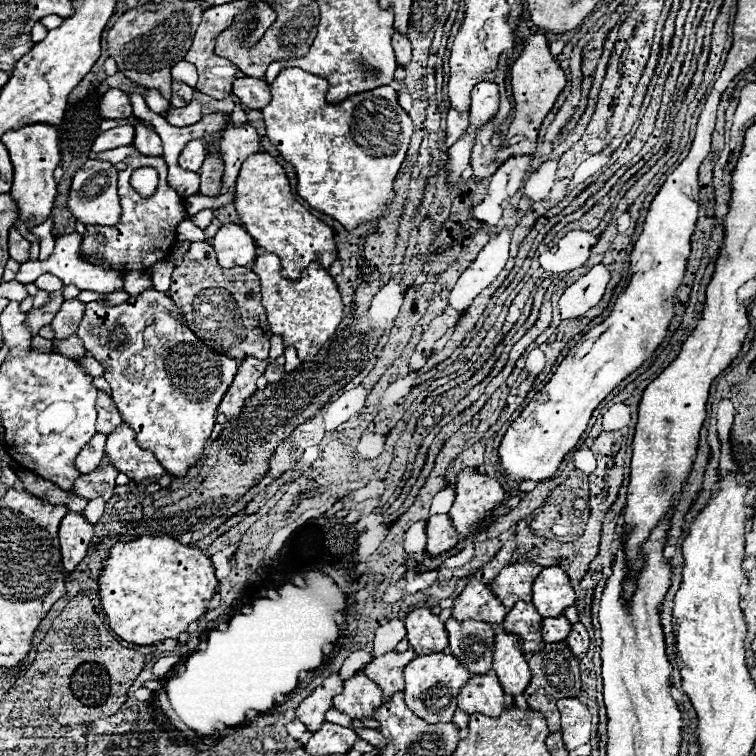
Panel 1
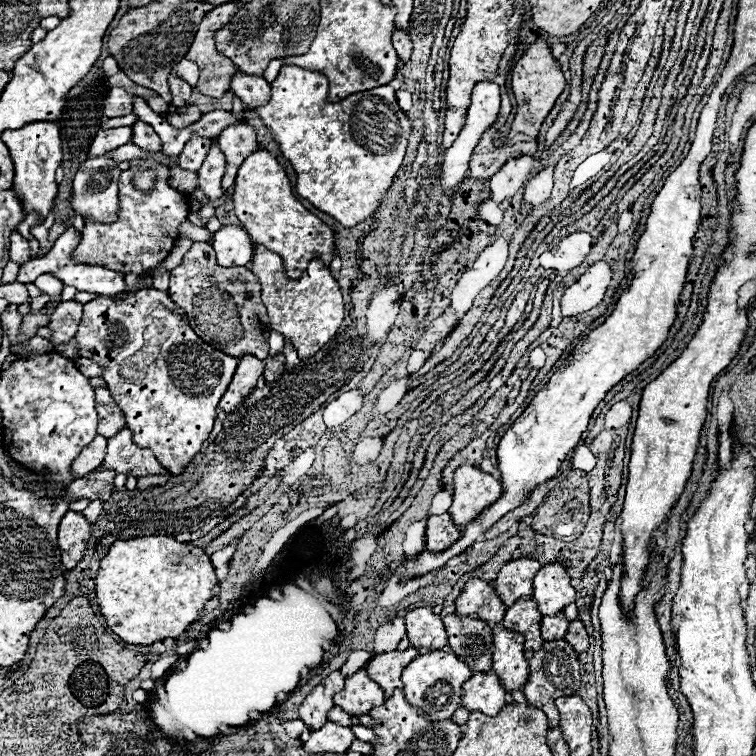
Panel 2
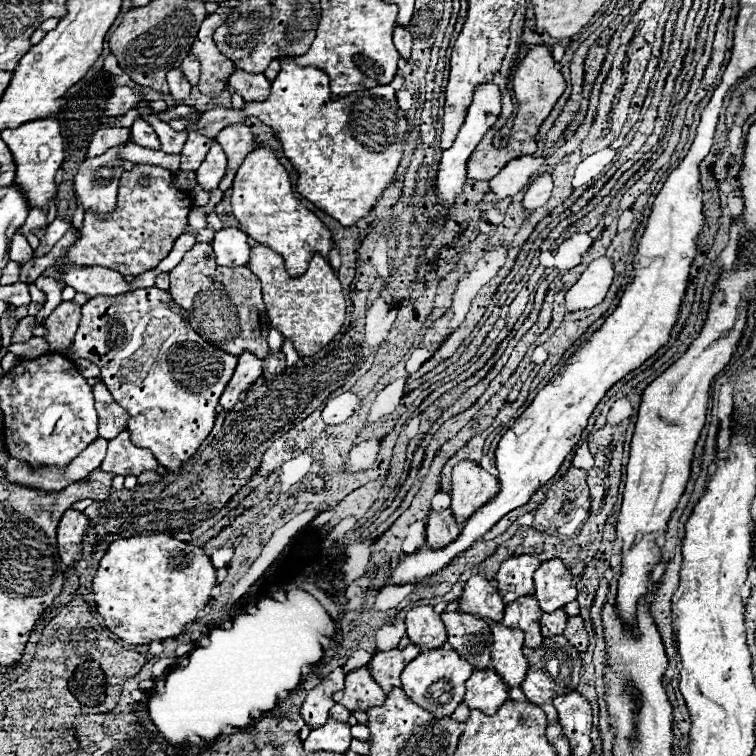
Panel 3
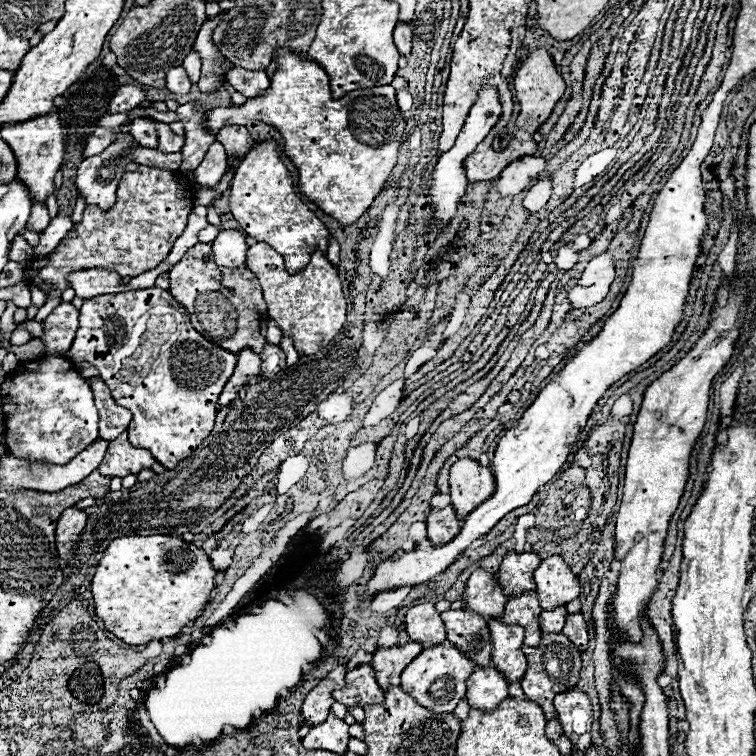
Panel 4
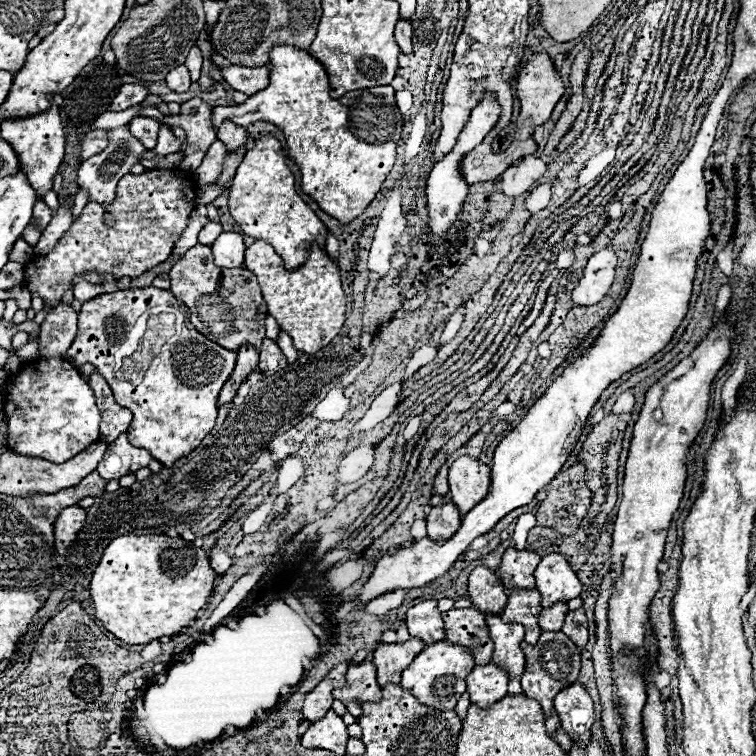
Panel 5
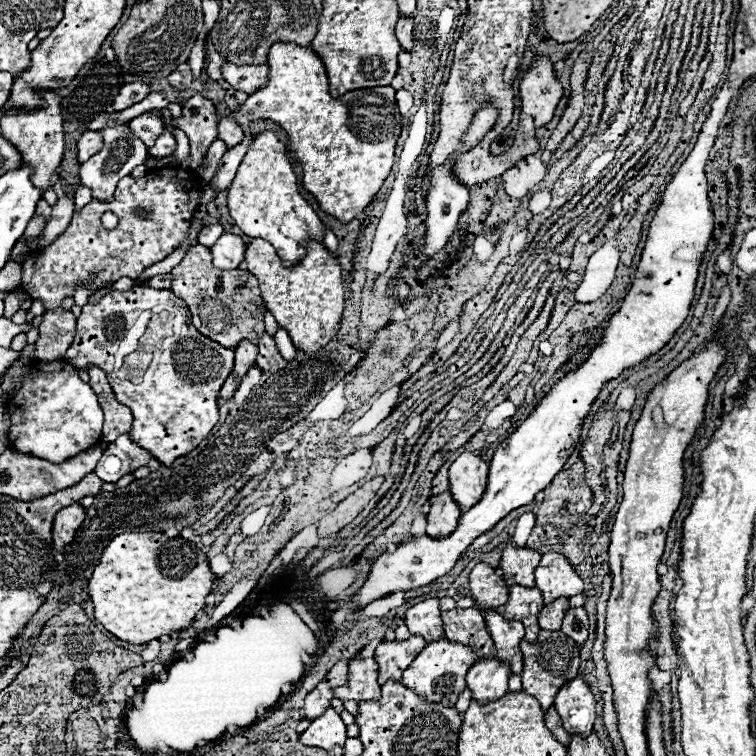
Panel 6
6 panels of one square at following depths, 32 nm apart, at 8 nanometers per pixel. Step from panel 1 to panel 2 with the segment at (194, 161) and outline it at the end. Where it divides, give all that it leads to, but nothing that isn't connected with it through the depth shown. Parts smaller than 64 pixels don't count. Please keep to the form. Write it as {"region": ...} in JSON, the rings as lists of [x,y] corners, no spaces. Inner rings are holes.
{"region":[[[190,138],[186,142],[182,154],[178,156],[178,166],[184,170],[198,172],[198,168],[202,166],[210,146],[212,146],[212,140],[208,140],[208,138]]]}

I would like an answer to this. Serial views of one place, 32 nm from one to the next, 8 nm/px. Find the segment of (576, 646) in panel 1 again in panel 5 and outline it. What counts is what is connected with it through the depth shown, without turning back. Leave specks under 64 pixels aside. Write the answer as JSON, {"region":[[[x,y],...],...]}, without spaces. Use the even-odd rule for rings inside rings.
{"region":[[[574,610],[574,612],[568,612],[566,616],[566,622],[562,626],[562,632],[574,640],[574,644],[578,644],[580,648],[584,648],[588,644],[588,622],[586,622],[586,616],[584,616],[584,610]]]}

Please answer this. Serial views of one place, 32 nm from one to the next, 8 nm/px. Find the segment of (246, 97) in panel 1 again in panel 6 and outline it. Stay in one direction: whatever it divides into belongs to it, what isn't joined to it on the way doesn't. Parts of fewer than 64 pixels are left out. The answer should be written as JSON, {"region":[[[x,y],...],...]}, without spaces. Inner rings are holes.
{"region":[[[226,62],[222,66],[222,76],[234,90],[254,94],[258,88],[262,88],[262,84],[268,82],[268,64],[240,66],[240,64]]]}

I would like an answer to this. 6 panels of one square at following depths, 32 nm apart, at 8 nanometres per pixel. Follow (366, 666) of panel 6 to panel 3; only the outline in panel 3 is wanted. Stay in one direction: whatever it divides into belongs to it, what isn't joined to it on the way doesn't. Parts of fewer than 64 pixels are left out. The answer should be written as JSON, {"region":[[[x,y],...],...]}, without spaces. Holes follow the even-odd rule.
{"region":[[[362,668],[346,676],[346,686],[342,692],[338,692],[338,696],[334,696],[334,700],[336,704],[342,704],[348,712],[366,712],[372,706],[382,706],[386,696],[382,688],[372,680],[368,668]]]}

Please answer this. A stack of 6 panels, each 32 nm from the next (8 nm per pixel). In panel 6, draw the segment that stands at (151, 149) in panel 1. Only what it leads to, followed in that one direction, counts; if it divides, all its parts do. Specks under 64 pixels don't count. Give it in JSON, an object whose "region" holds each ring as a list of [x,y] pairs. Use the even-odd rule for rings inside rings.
{"region":[[[140,114],[134,120],[130,120],[130,130],[148,146],[154,146],[154,140],[162,134],[164,122],[160,116],[152,116],[152,114]]]}

